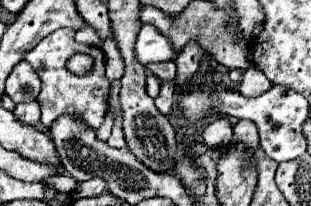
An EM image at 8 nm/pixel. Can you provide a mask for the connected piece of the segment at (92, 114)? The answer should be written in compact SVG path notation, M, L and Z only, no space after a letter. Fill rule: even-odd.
M60 28L60 30L52 32L50 36L46 36L44 40L40 40L38 46L26 54L26 60L32 64L32 68L38 72L38 76L42 80L38 104L42 108L40 122L44 128L50 128L52 122L62 114L82 118L92 130L100 128L100 124L106 116L106 110L108 110L108 78L104 74L104 54L100 48L78 44L74 40L74 30ZM80 52L90 54L94 58L92 70L86 72L84 76L76 76L66 68L66 62L72 58L72 54L80 54Z

